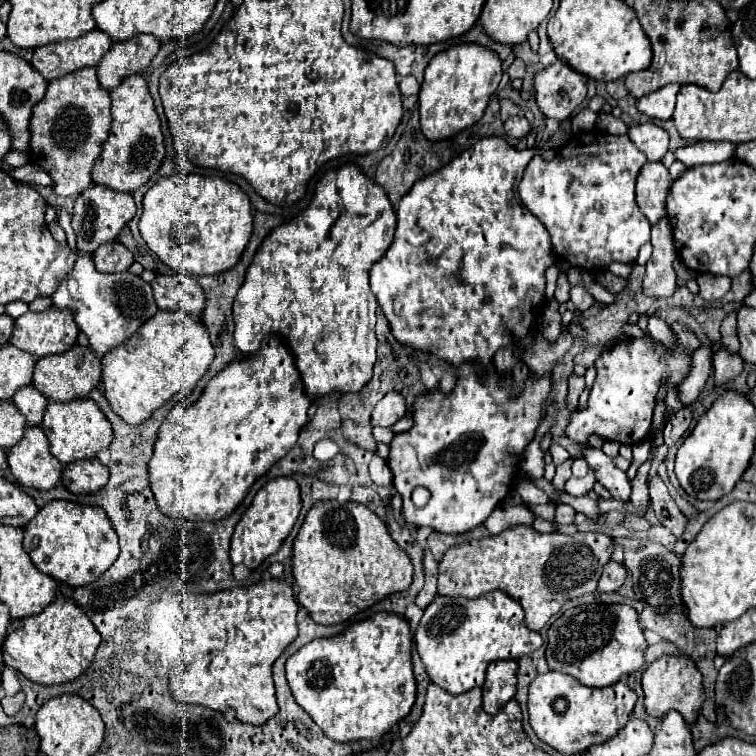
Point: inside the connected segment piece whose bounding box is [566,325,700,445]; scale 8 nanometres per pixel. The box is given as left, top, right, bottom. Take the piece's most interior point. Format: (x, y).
(626, 401)

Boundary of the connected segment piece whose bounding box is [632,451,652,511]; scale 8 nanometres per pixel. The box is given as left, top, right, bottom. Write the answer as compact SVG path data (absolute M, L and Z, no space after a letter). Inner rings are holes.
M650 451L650 457L648 461L638 469L636 477L632 479L632 505L636 509L642 509L646 511L648 505L650 505L650 497L648 497L648 485L646 485L646 479L648 479L648 469L650 469L650 459L652 459L652 451Z

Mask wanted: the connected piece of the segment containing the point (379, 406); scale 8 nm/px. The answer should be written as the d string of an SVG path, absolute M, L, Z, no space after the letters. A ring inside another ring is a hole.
M388 393L376 403L376 407L372 411L372 425L390 427L404 415L406 415L404 397L400 393Z

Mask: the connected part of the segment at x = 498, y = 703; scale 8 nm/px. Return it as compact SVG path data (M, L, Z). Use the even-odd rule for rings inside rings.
M516 661L490 663L482 693L484 711L496 715L516 693Z

